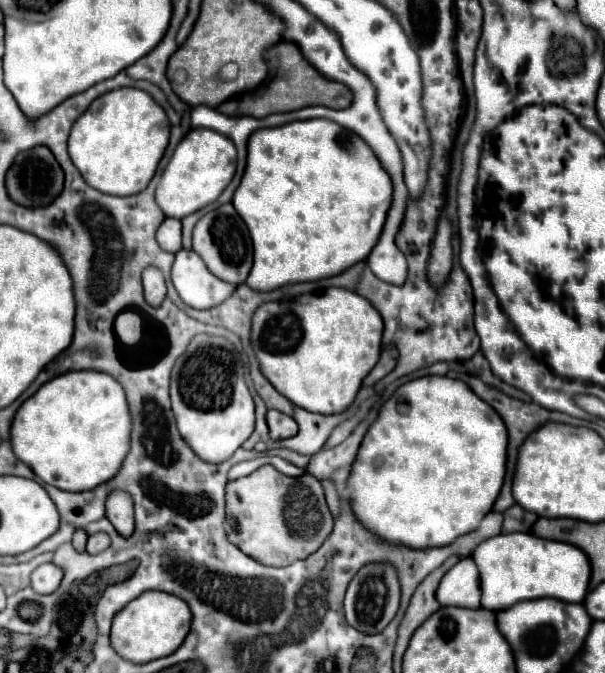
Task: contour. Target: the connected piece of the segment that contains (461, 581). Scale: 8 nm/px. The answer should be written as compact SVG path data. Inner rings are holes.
M470 556L462 558L442 578L438 586L438 600L442 606L466 606L466 608L480 606L478 566Z

